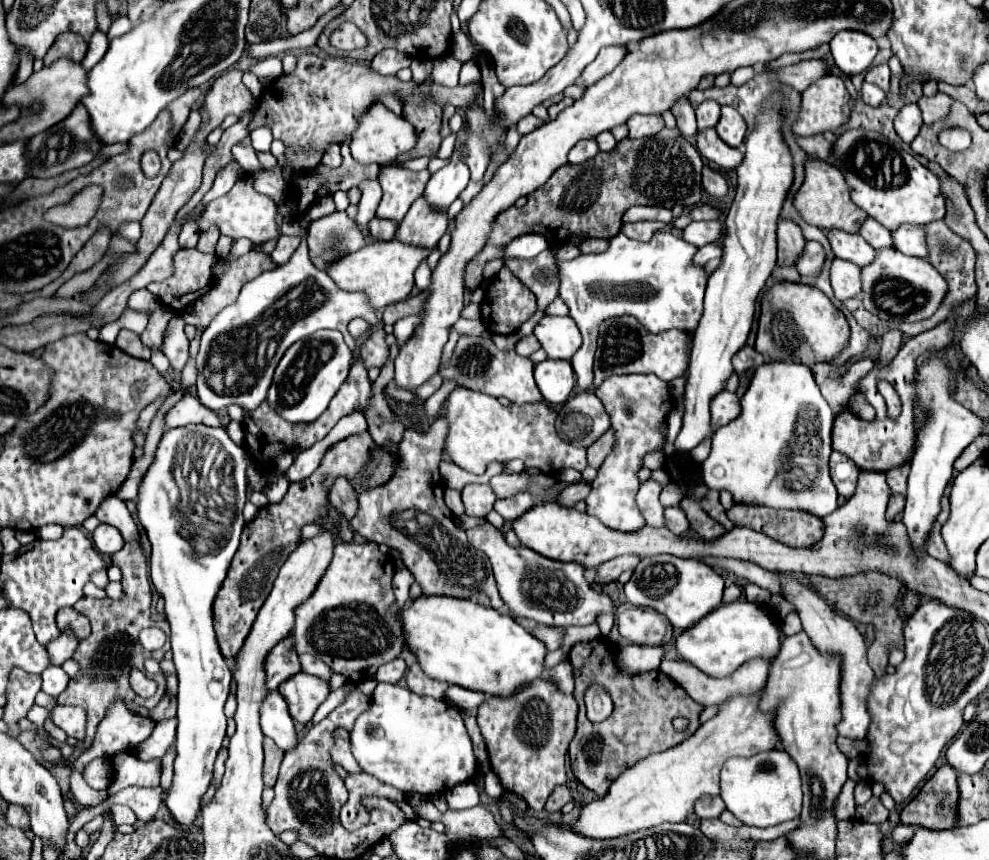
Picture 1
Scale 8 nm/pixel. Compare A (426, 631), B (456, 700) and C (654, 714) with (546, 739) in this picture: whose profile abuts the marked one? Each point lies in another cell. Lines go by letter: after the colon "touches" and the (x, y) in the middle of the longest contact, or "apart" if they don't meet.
A: touches (514, 693)
B: touches (480, 705)
C: touches (575, 724)

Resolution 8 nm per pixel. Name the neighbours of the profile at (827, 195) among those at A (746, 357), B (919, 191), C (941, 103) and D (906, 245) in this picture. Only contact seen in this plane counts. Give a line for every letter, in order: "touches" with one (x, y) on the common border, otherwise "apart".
A: apart
B: touches (849, 187)
C: apart
D: apart

